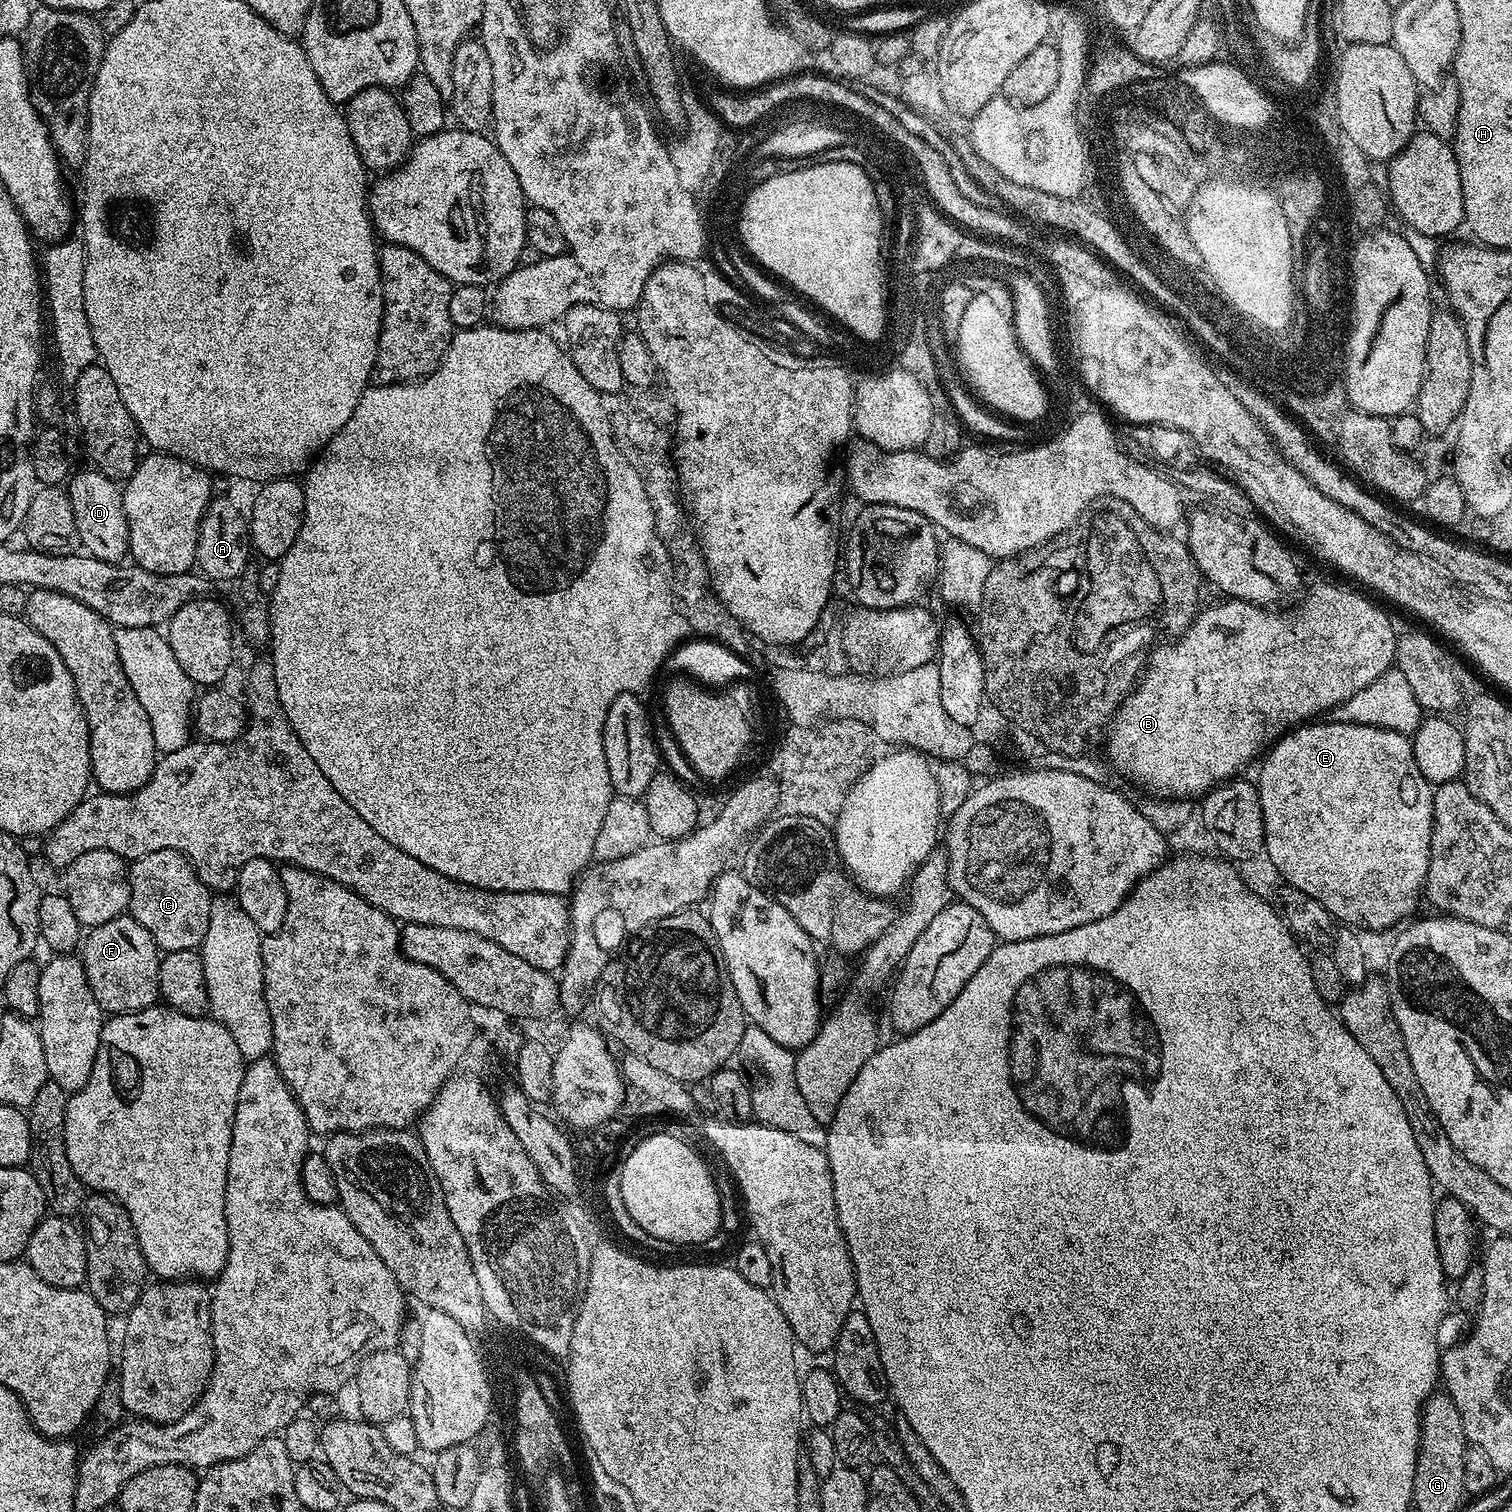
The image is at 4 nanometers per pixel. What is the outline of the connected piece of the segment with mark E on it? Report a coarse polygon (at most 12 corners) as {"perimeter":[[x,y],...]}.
{"perimeter":[[1405,733],[1267,749],[1264,852],[1356,930],[1403,925],[1433,785]]}

